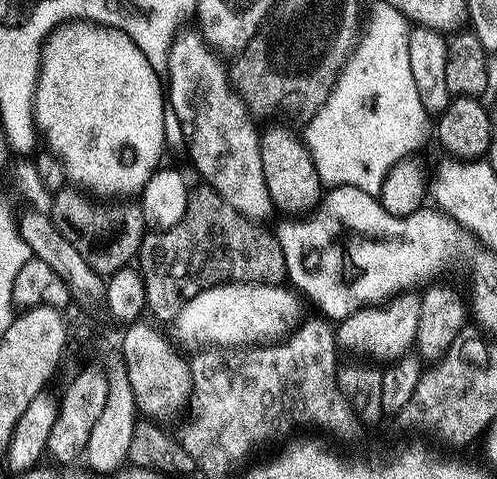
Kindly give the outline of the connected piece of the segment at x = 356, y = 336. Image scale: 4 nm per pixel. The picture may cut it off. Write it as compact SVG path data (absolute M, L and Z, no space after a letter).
M405 292L383 304L362 308L343 319L335 327L336 340L341 347L349 346L354 353L361 354L364 357L361 359L376 364L391 364L396 359L405 357L415 347L419 315L420 294Z

